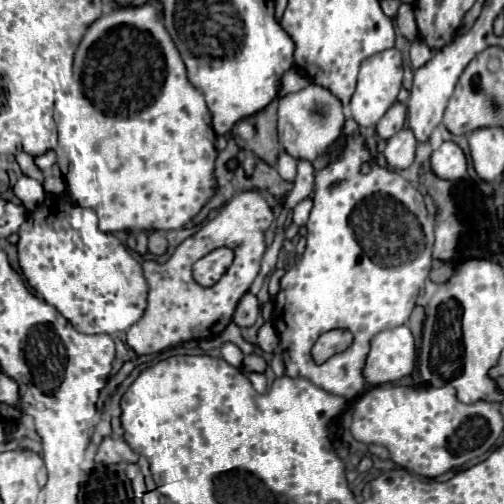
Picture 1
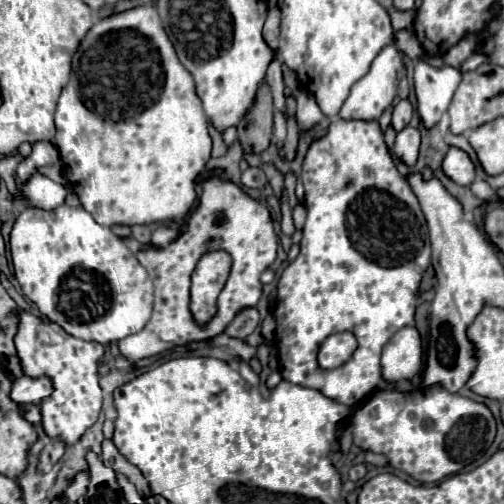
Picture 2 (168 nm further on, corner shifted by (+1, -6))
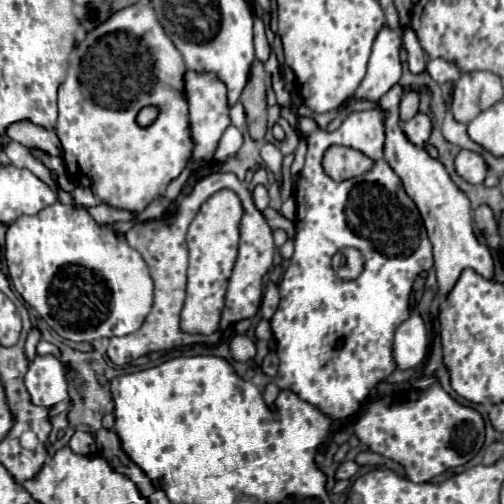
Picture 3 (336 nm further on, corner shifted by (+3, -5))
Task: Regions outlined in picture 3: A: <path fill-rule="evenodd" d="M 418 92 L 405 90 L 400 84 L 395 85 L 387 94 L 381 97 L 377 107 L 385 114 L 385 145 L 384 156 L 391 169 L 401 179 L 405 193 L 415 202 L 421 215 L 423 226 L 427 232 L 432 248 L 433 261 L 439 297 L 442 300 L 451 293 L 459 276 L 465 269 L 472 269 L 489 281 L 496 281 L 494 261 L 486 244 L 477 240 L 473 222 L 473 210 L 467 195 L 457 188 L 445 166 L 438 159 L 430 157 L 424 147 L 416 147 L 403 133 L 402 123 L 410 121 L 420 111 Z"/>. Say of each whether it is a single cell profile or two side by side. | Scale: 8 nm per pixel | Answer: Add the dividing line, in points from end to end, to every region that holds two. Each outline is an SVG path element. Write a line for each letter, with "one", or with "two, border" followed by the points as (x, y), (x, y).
A: two, border (405, 90), (398, 102), (398, 119), (401, 124)

